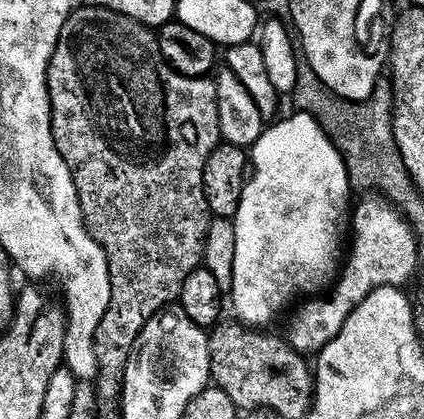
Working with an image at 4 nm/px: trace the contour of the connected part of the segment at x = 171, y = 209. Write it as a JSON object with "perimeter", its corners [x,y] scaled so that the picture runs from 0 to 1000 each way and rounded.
{"perimeter":[[[276,38],[257,60],[233,60],[222,86],[186,98],[175,115],[160,91],[146,93],[137,103],[116,153],[116,241],[125,265],[120,286],[125,334],[134,341],[134,356],[149,387],[158,387],[177,439],[191,439],[205,453],[205,458],[182,458],[182,470],[196,473],[191,506],[205,506],[210,525],[215,525],[215,530],[203,530],[200,539],[215,539],[210,554],[215,568],[224,568],[224,578],[238,582],[243,606],[257,628],[262,711],[243,759],[233,759],[233,778],[219,800],[224,854],[229,857],[224,919],[229,916],[233,952],[274,957],[285,943],[285,914],[333,800],[333,780],[363,749],[415,718],[422,692],[432,683],[432,663],[441,663],[441,654],[450,654],[450,644],[460,644],[476,628],[483,606],[483,561],[493,547],[498,508],[488,492],[488,473],[479,463],[479,396],[493,370],[512,356],[521,334],[517,263],[512,260],[512,203],[500,189],[481,181],[434,181],[415,172],[380,134],[358,64],[330,57],[323,48],[307,48],[302,38]]]}

